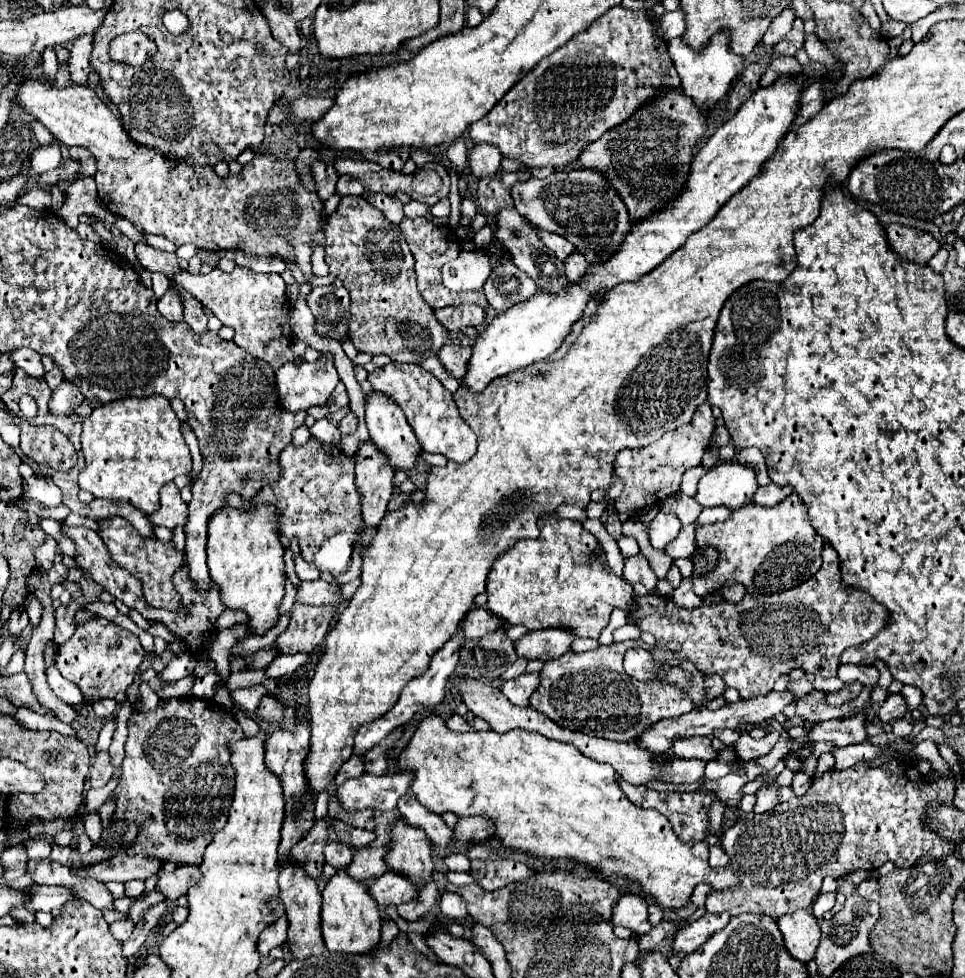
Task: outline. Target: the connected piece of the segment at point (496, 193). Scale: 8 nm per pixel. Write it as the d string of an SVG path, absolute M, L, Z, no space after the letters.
M504 169L498 171L494 179L480 179L478 189L476 189L476 201L478 207L486 213L498 213L504 207L514 207L512 203L512 193L510 189L528 175L526 171L520 173L508 173Z

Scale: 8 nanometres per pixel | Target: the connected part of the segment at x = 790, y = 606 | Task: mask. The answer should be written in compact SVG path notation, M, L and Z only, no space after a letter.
M826 543L822 551L822 567L806 583L796 589L772 595L746 595L740 603L710 603L692 609L678 607L672 599L660 595L636 597L636 611L630 615L630 623L640 631L650 631L656 637L656 645L680 655L686 661L692 661L702 673L722 675L728 687L740 691L742 699L754 699L772 691L772 685L782 673L790 673L794 667L802 667L806 673L816 677L836 677L838 657L846 647L862 645L870 641L878 631L888 627L890 611L860 589L848 587L842 583L840 557L836 549Z

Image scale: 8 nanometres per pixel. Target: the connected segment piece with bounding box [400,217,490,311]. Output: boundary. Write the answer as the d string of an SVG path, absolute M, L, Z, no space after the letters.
M404 217L404 221L400 223L400 229L404 231L404 237L410 245L410 251L416 259L416 277L418 277L418 289L424 297L424 301L432 307L432 309L440 309L440 307L446 307L446 305L452 305L452 303L460 303L460 301L474 301L476 305L480 305L484 311L488 311L488 301L482 293L462 293L462 295L452 295L444 285L442 285L442 277L440 277L440 269L448 263L448 261L454 261L456 255L460 253L460 245L458 245L458 237L456 233L446 227L446 225L432 225L426 217L416 217L416 219L410 219L410 217Z

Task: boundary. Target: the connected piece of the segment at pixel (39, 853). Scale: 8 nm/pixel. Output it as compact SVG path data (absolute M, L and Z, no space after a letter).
M44 839L38 841L30 840L25 842L28 858L30 859L46 859L49 857L51 847Z

